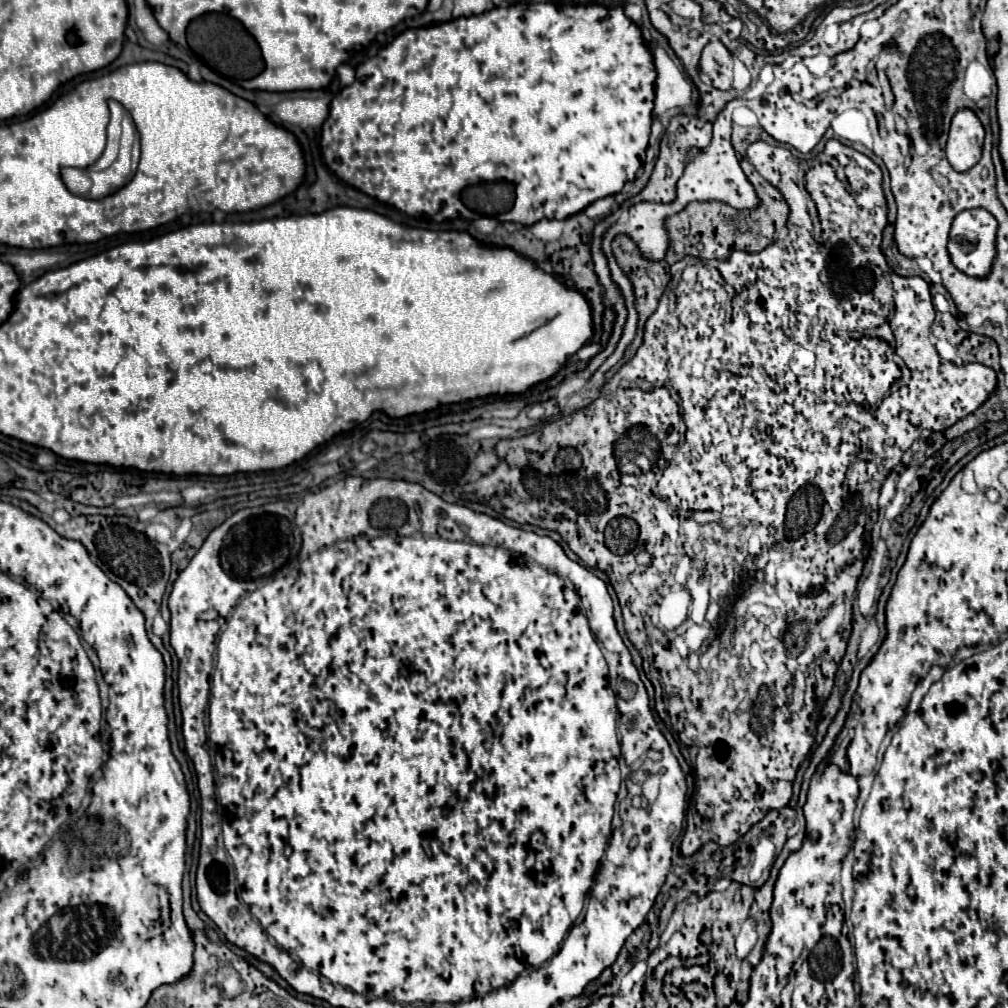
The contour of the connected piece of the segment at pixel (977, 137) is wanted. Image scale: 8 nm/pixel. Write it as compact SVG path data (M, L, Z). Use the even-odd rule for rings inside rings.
M961 109L951 121L947 159L957 171L971 169L981 159L985 129L971 109Z

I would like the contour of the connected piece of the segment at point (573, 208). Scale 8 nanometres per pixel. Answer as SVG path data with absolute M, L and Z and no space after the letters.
M533 3L533 5L513 5L513 7L493 7L481 15L471 15L471 17L459 17L441 25L433 25L433 27L425 27L425 29L409 29L405 33L401 33L391 45L383 47L375 57L367 59L365 63L361 63L357 67L357 75L355 81L341 89L335 99L329 105L329 117L325 119L323 127L321 127L321 135L323 135L323 153L325 153L325 163L327 167L347 185L359 189L361 193L379 199L383 203L389 203L393 207L397 207L399 211L411 215L411 217L419 217L419 219L431 219L431 221L447 221L449 219L462 218L469 221L478 218L478 214L468 209L461 200L461 192L467 185L473 183L483 183L483 181L509 181L515 185L515 205L509 213L503 215L503 221L513 221L513 223L521 223L521 225L533 225L541 219L567 219L567 215L575 215L579 211L583 211L587 205L591 205L595 199L603 199L607 195L613 195L617 191L623 189L623 185L627 181L631 181L637 173L637 169L641 167L641 157L645 157L645 149L647 149L647 141L649 141L649 131L651 131L651 111L653 111L653 81L655 81L655 69L653 69L653 57L651 51L645 47L643 37L641 37L641 29L629 21L623 13L623 7L603 7L603 5L563 5L563 3Z

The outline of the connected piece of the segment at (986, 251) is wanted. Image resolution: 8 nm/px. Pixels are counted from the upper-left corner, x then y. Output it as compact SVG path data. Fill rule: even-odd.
M985 209L961 211L953 219L949 245L947 245L953 265L971 277L985 277L989 273L993 257L995 257L995 233L997 233L997 221L989 211L985 211Z

